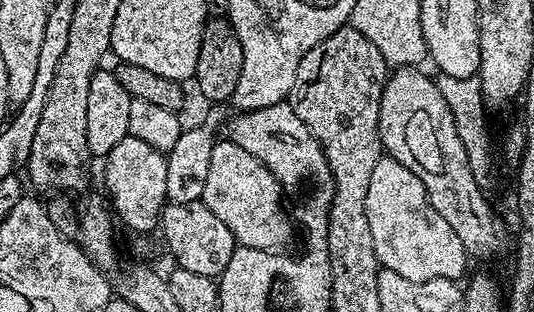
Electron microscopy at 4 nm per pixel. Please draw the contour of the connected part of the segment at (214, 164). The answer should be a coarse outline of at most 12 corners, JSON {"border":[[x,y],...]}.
{"border":[[229,139],[200,200],[247,249],[296,233],[266,165]]}

